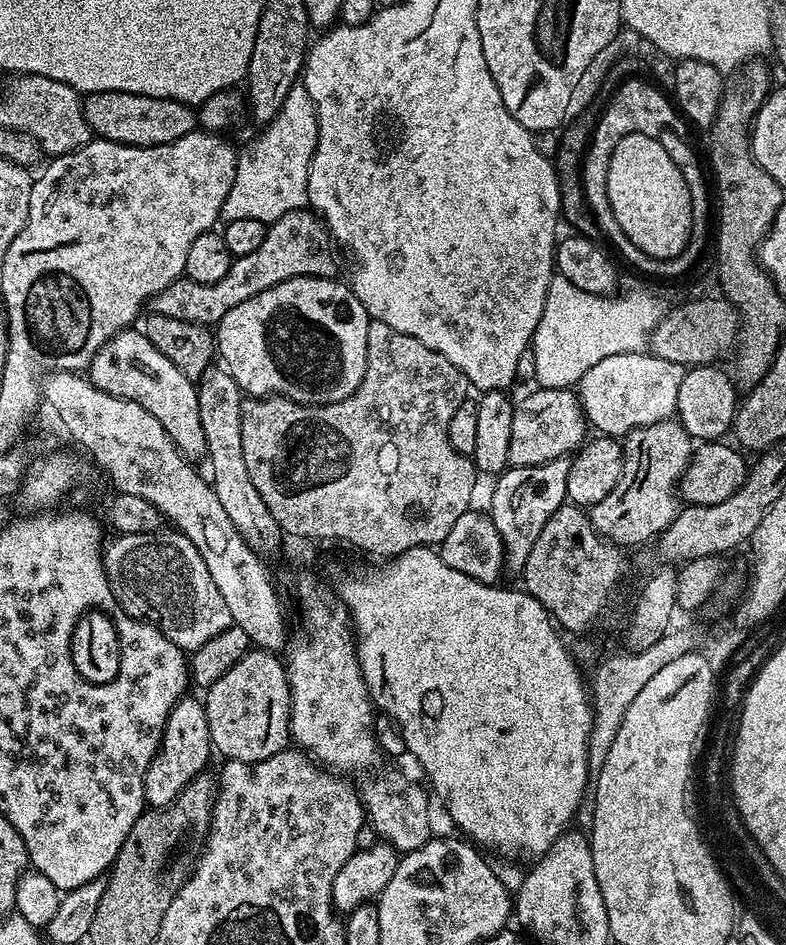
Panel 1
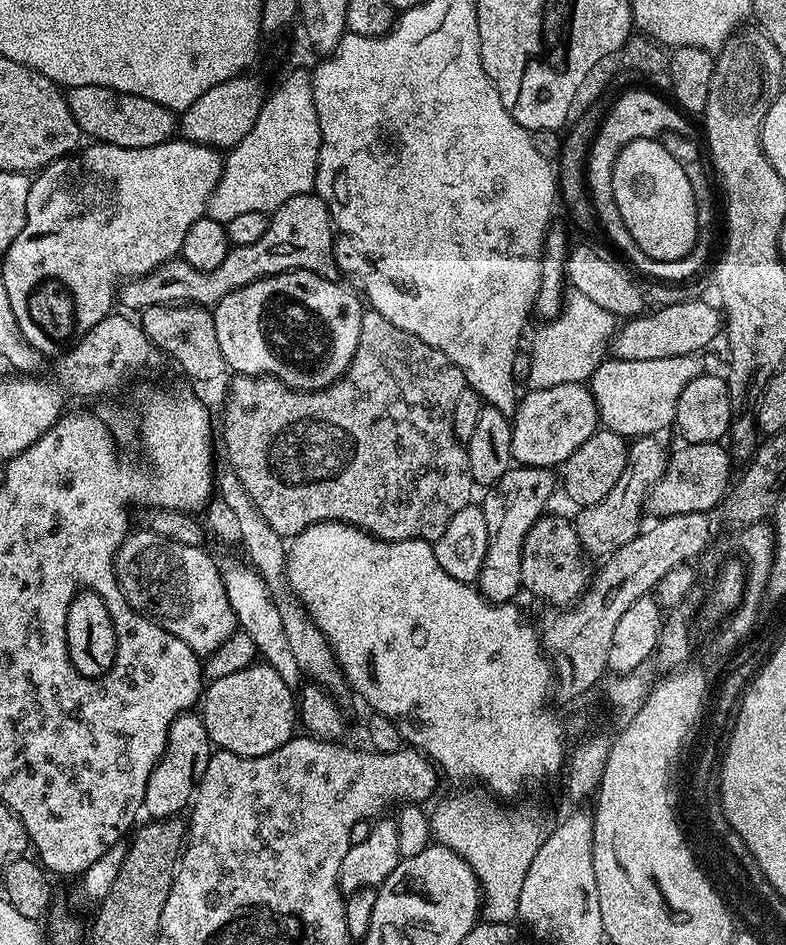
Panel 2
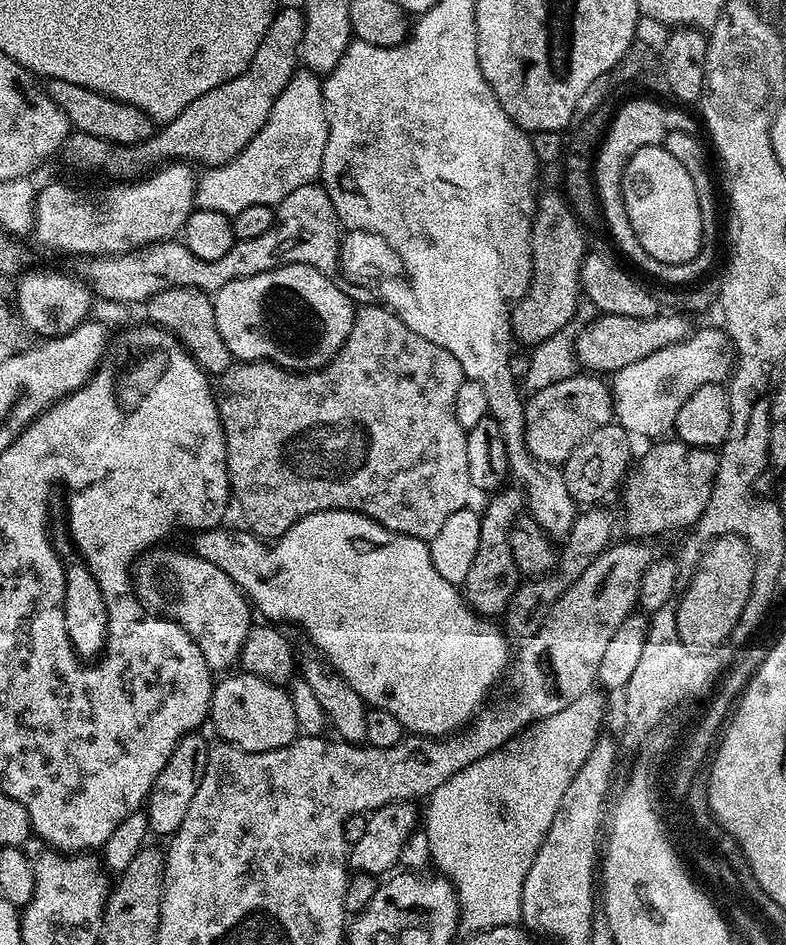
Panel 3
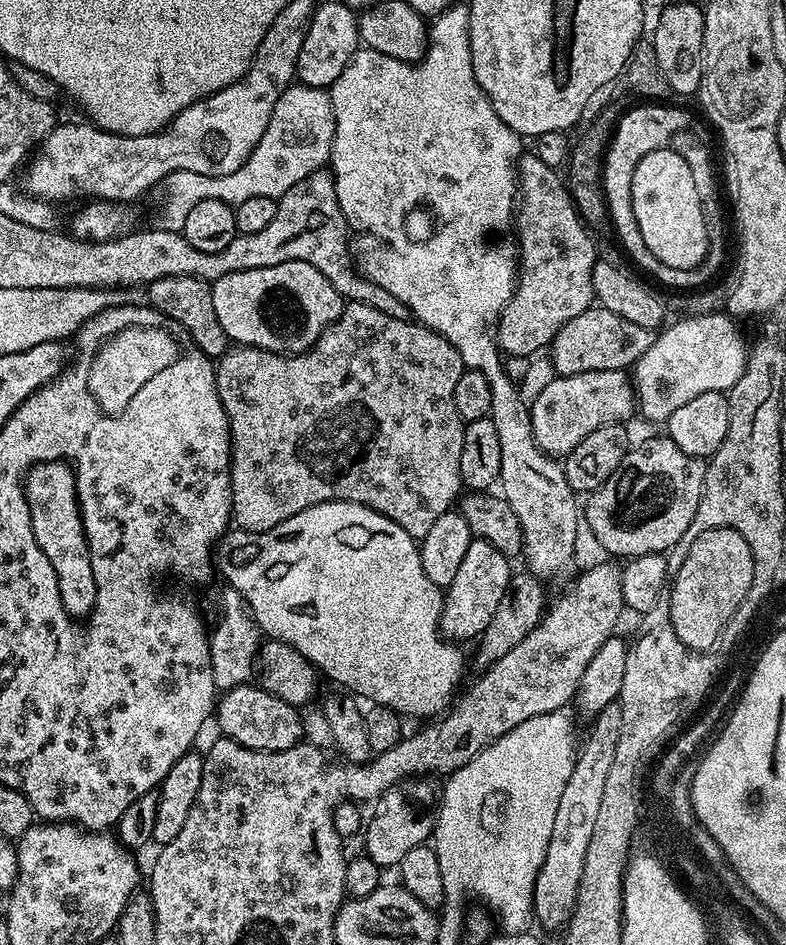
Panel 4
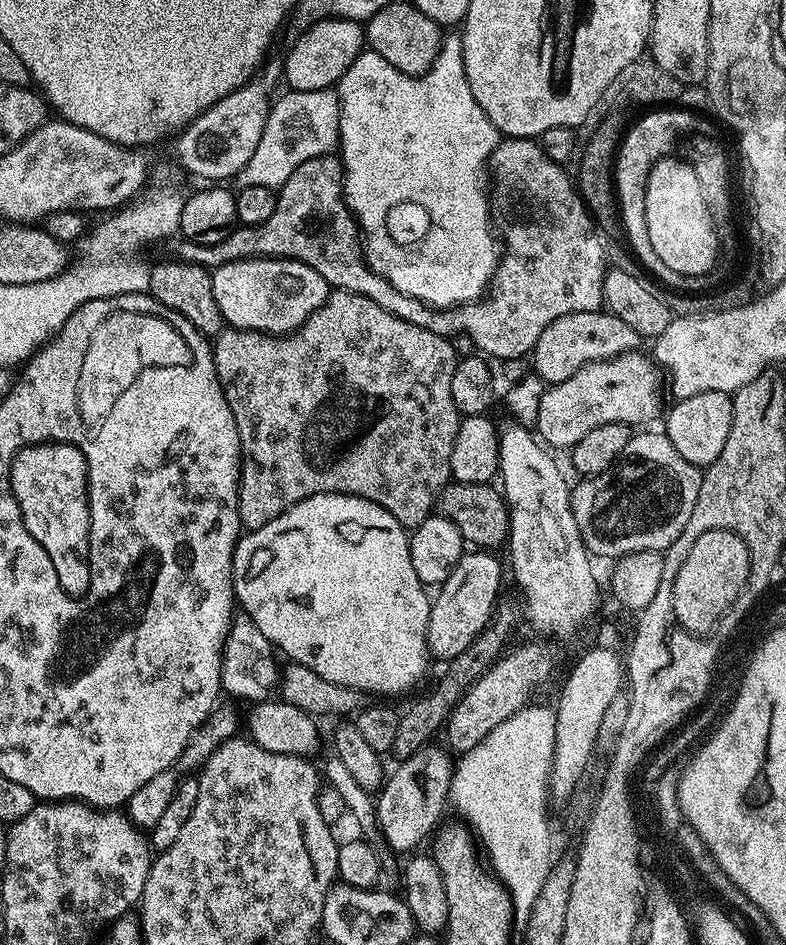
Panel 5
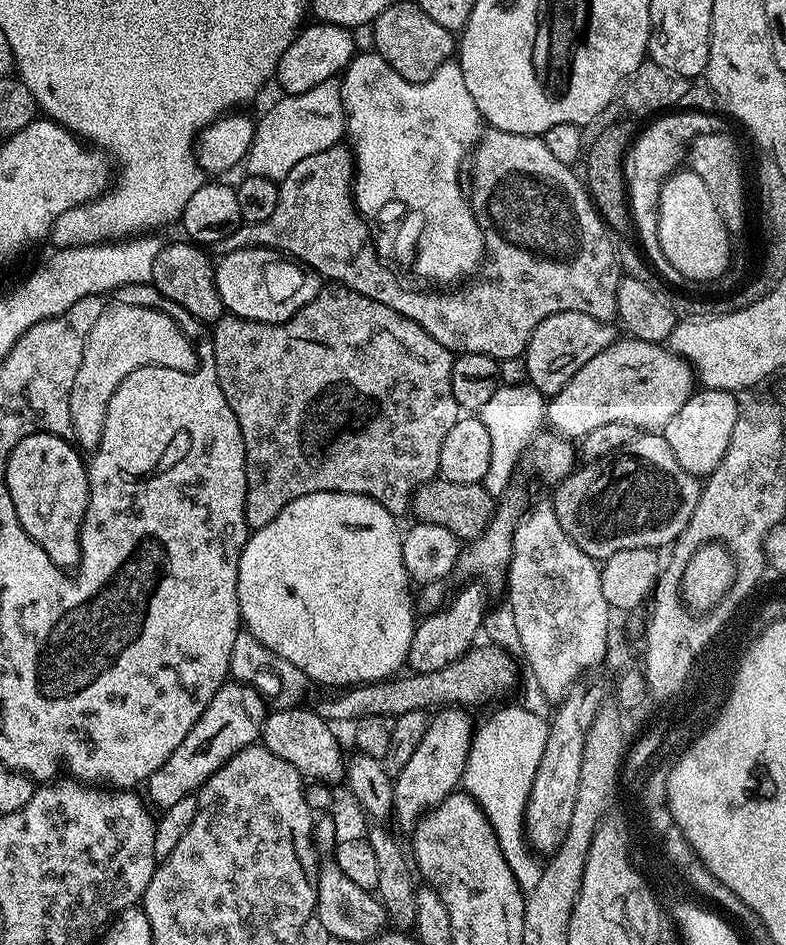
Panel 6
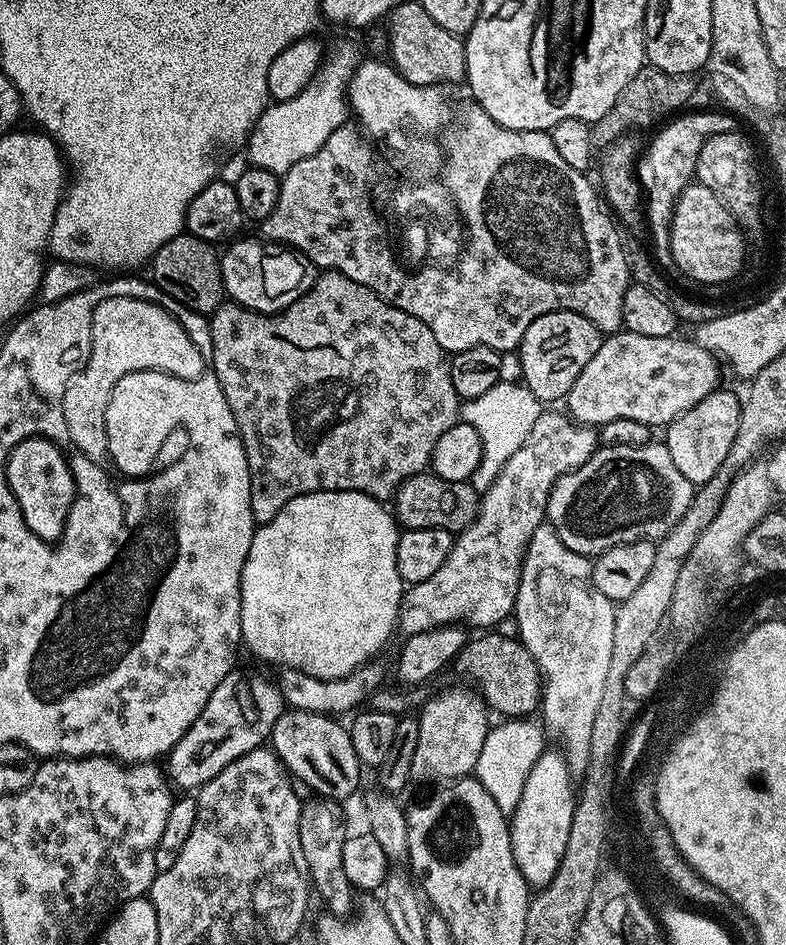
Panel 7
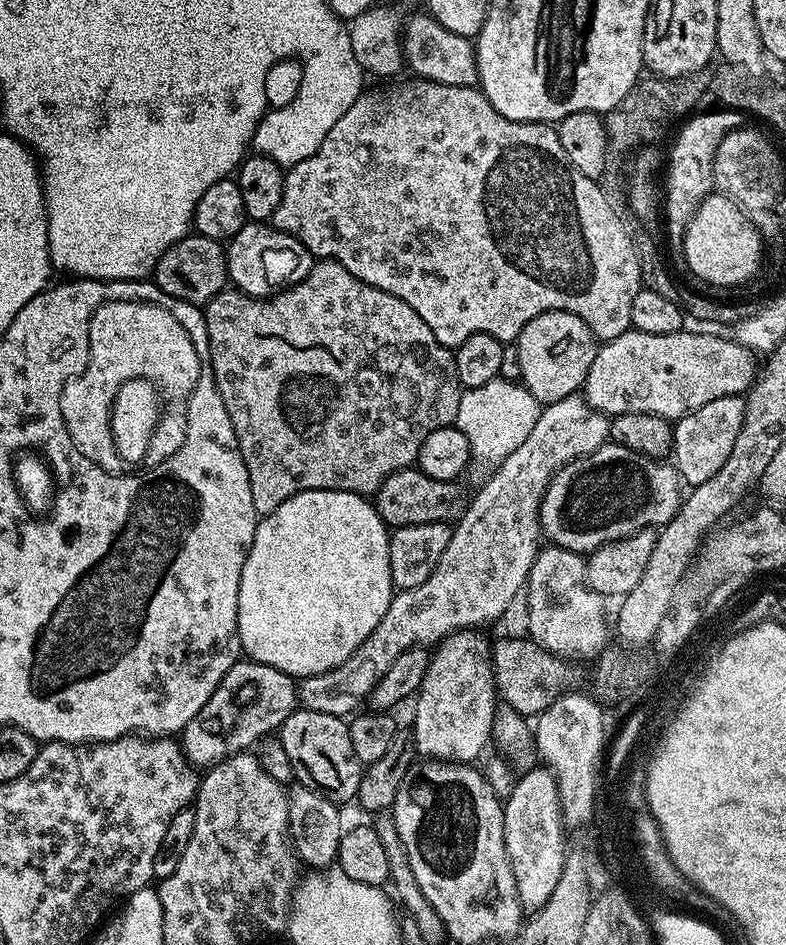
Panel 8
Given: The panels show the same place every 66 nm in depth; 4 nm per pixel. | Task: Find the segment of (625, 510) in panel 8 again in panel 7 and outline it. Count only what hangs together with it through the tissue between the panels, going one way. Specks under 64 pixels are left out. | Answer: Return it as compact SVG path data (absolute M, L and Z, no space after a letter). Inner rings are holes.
M663 442L642 445L610 444L597 447L595 454L582 466L562 474L554 482L548 499L547 523L578 554L595 558L619 544L639 540L659 541L686 514L694 495L694 485L674 466L670 450Z

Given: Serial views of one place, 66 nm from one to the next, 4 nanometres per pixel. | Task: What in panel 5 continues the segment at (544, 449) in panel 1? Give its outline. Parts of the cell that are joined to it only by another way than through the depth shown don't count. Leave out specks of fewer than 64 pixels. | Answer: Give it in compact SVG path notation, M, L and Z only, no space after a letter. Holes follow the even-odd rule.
M640 350L623 352L620 356L611 356L609 360L587 364L578 370L578 374L570 374L566 382L545 387L542 402L538 402L538 418L534 425L539 439L549 449L570 450L579 440L586 438L594 426L644 426L647 420L654 419L656 415L659 417L658 365L651 355L643 356L642 353Z

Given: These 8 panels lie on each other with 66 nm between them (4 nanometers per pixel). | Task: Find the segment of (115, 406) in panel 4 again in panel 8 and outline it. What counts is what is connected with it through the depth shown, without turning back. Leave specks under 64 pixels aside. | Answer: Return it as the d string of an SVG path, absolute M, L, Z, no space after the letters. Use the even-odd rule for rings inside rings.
M112 300L102 303L92 312L88 324L88 360L87 366L67 382L61 389L57 408L65 435L71 440L83 457L90 459L95 465L107 473L115 475L122 468L122 462L114 446L110 415L112 405L119 388L131 379L144 378L155 384L167 396L174 400L187 399L193 389L201 381L203 359L194 348L185 328L168 310L158 307L154 302Z

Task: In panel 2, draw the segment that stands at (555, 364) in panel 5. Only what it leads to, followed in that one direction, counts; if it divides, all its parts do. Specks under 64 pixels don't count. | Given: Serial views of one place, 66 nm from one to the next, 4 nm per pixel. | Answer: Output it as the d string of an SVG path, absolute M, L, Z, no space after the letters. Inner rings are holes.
M680 300L677 304L668 304L657 312L651 310L623 321L622 327L610 341L610 352L618 360L637 360L650 362L654 358L674 358L675 356L695 356L703 353L703 348L722 332L722 312L715 303L707 304L704 300Z

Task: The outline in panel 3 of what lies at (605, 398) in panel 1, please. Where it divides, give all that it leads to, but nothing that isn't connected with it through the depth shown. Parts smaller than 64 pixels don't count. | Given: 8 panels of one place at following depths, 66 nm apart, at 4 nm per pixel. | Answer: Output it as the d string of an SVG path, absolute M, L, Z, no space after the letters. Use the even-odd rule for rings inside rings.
M719 327L716 328L700 328L697 332L695 329L685 340L654 350L654 354L642 358L642 362L630 362L630 366L611 373L615 423L621 424L636 438L663 437L673 431L682 402L686 402L698 386L727 381L730 376L730 341Z

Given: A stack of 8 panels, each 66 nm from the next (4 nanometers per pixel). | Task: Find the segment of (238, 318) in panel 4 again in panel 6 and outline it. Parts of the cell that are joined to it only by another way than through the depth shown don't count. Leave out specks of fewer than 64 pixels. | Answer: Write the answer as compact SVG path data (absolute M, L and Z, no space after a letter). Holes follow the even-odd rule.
M243 248L223 253L215 261L216 285L225 309L254 322L281 324L302 310L320 292L322 278L275 248Z

